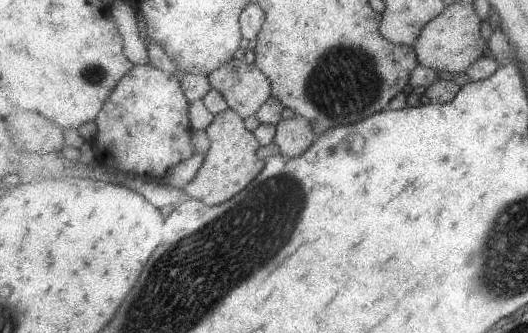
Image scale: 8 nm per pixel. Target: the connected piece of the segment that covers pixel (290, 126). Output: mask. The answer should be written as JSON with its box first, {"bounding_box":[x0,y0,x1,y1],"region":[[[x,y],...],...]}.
{"bounding_box":[275,115,321,157],"region":[[[295,115],[287,120],[282,120],[278,126],[279,130],[275,141],[283,149],[283,154],[290,157],[298,157],[305,154],[321,138],[315,132],[313,123],[304,116]]]}

